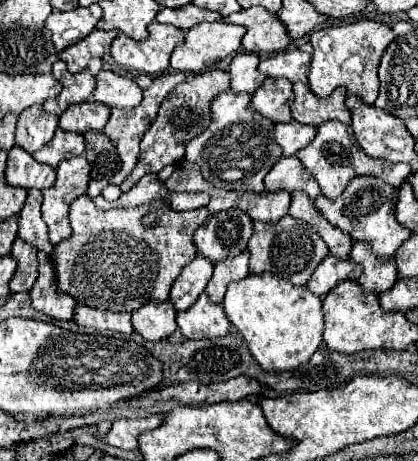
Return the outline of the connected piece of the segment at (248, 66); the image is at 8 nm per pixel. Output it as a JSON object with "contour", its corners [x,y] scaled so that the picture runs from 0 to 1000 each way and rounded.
{"contour":[[[567,117],[548,139],[553,161],[553,195],[562,204],[591,200],[605,204],[634,174],[634,165],[615,152],[620,121],[615,117]]]}

